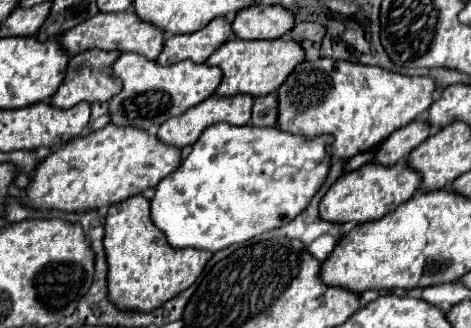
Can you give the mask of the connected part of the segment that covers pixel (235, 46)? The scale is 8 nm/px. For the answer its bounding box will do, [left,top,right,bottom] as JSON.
[208,38,304,98]

